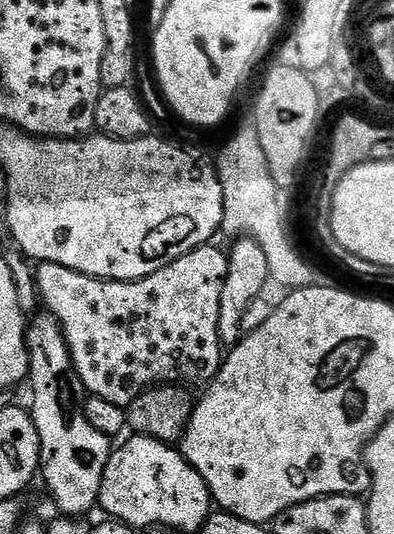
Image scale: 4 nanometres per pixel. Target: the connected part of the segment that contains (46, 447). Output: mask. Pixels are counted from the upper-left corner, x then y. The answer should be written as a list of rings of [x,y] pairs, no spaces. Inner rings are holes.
[[[42,309],[29,320],[26,332],[26,350],[30,353],[30,370],[28,384],[34,394],[34,407],[32,418],[36,425],[36,433],[40,437],[42,462],[40,464],[40,479],[46,482],[54,503],[59,507],[61,514],[66,517],[86,517],[90,510],[98,507],[98,494],[102,484],[102,474],[110,460],[112,450],[111,436],[96,433],[92,425],[88,425],[84,400],[88,392],[86,386],[80,381],[76,369],[72,365],[72,357],[64,341],[62,327],[56,317],[49,311]]]

